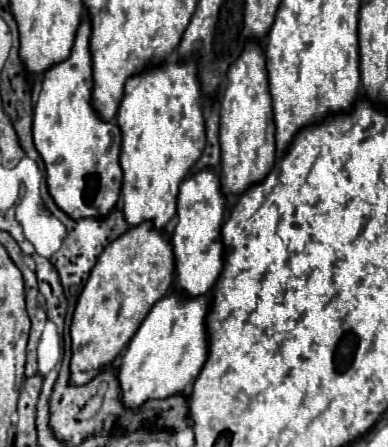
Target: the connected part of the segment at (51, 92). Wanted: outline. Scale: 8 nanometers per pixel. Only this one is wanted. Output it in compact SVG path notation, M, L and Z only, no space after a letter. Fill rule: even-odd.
M84 20L70 58L44 74L40 98L34 108L34 144L46 166L48 192L70 218L104 218L114 210L122 186L122 168L118 164L120 128L116 122L102 122L90 104L92 58L88 40L90 22Z

